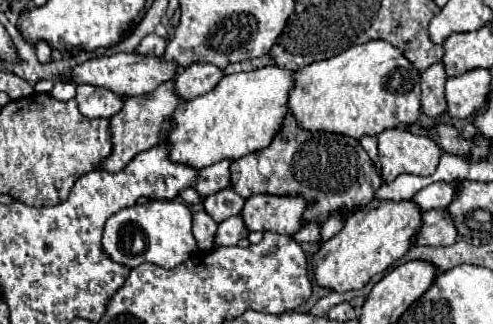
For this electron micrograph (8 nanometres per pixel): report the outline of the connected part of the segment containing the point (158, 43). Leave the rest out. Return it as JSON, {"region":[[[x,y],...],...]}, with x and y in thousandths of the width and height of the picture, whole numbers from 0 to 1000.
{"region":[[[302,105],[302,111],[294,111],[294,117],[286,123],[278,160],[282,160],[282,167],[298,167],[298,173],[306,173],[306,167],[310,167],[310,173],[331,173],[335,142],[339,142],[339,123],[335,123],[335,117],[323,117],[318,105]]]}

